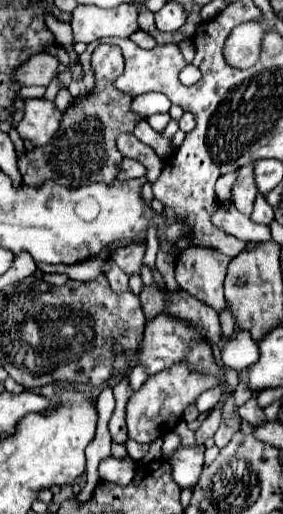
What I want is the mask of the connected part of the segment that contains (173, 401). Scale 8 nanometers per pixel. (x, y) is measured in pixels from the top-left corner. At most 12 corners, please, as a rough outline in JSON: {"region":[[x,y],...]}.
{"region":[[184,363],[128,399],[128,437],[152,443],[218,385]]}

